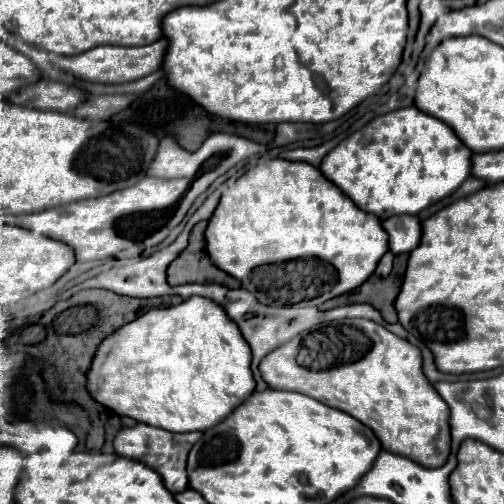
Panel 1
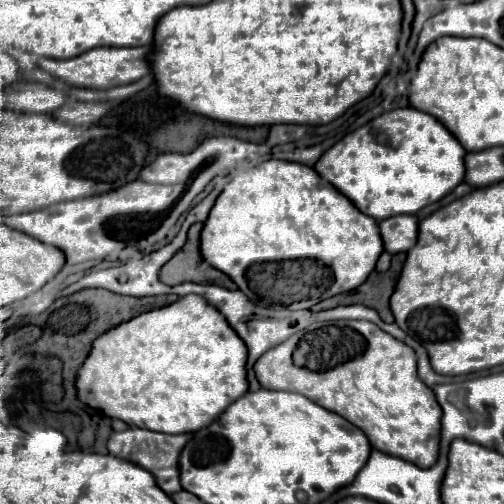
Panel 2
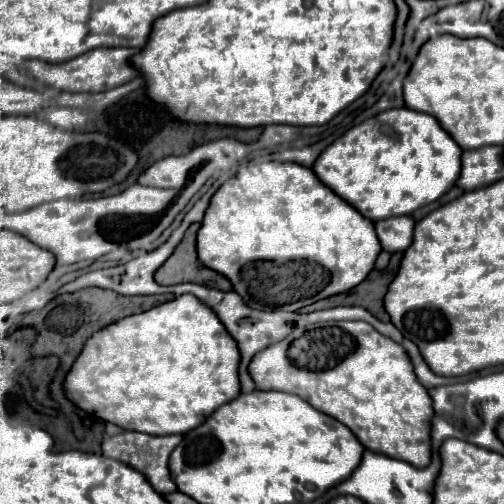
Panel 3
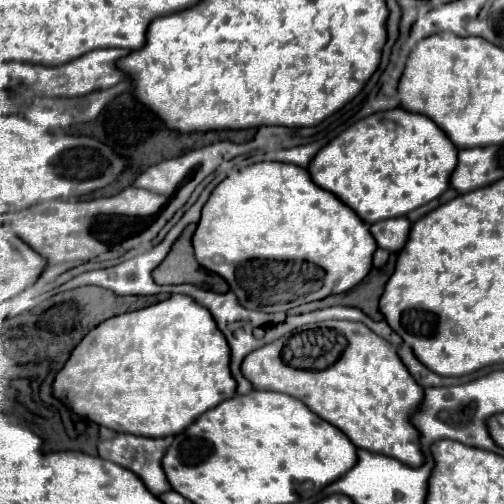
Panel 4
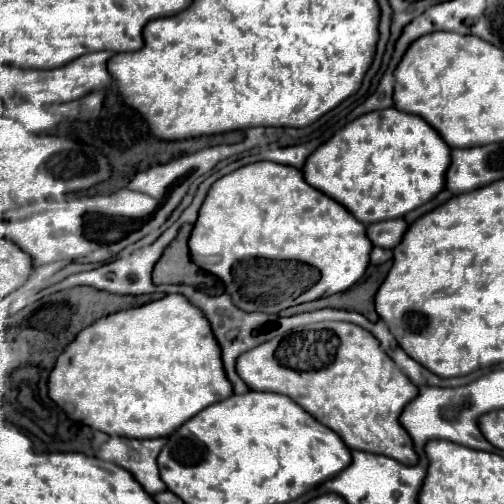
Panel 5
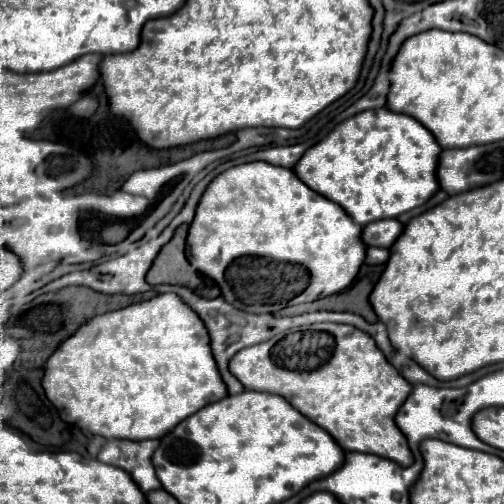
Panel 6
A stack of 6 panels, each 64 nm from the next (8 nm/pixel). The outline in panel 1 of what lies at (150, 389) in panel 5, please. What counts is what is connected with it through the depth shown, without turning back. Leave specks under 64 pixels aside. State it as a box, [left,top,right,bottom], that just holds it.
[88,296,256,432]

